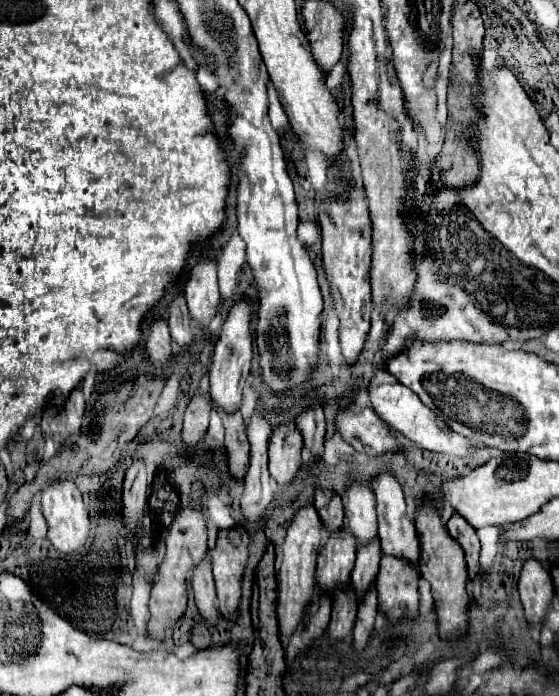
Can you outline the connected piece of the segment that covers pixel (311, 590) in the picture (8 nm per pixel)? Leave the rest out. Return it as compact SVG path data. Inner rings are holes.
M309 503L301 507L287 529L287 537L283 543L283 565L279 569L279 597L277 597L277 617L281 635L291 635L295 627L303 619L303 609L315 597L315 567L317 567L317 551L321 545L323 521L317 509Z

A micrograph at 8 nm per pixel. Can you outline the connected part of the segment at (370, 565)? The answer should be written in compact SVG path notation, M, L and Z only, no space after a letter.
M379 537L369 541L367 545L357 547L357 561L355 561L355 567L351 571L351 581L355 585L359 599L363 597L363 593L367 591L371 581L375 581L377 571L379 571L379 559L381 559Z

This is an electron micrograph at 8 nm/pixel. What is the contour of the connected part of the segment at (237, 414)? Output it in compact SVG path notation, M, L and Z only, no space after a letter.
M217 409L217 413L221 415L225 425L225 447L229 453L229 469L237 479L241 479L245 475L245 465L249 455L249 441L243 427L243 415L239 409L233 413Z

